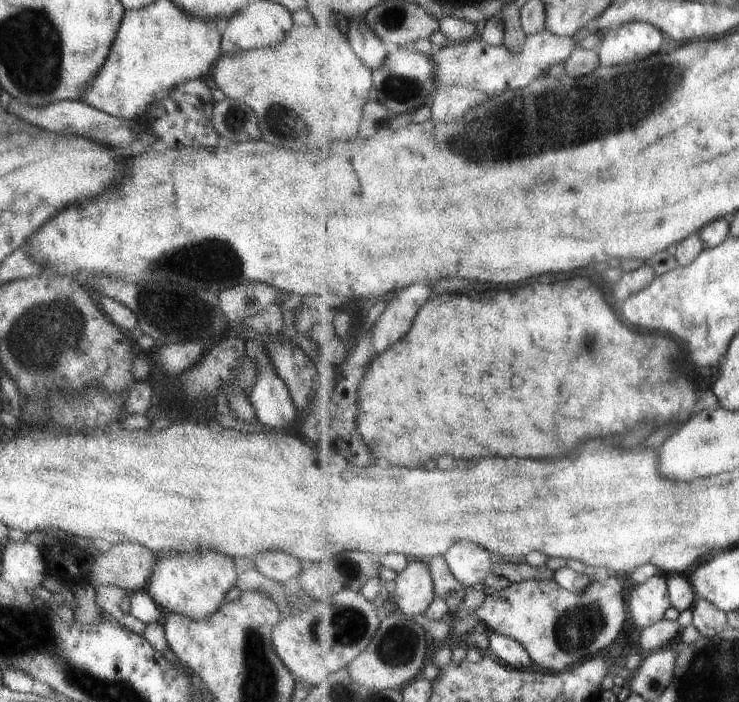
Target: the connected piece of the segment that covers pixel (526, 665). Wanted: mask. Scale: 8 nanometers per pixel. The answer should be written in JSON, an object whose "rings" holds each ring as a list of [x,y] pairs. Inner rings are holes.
{"rings":[[[487,632],[486,645],[500,660],[503,660],[506,665],[514,669],[531,670],[535,668],[528,650],[514,638],[499,633]]]}

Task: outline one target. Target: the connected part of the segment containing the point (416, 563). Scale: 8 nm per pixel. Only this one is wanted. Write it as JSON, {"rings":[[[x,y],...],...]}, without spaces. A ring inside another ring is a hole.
{"rings":[[[412,560],[404,572],[395,575],[396,590],[391,608],[420,619],[437,598],[433,575],[424,560]]]}

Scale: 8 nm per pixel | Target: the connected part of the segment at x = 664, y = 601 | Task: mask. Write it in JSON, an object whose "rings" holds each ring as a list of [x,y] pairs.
{"rings":[[[663,573],[638,584],[629,591],[628,596],[630,618],[639,629],[663,620],[666,612],[673,606],[669,590],[669,576]]]}

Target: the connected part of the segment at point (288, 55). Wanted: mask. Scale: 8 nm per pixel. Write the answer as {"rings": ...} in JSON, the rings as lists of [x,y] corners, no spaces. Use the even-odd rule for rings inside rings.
{"rings":[[[301,18],[292,26],[292,29],[285,35],[281,43],[277,43],[273,47],[265,47],[262,49],[249,49],[240,50],[238,48],[232,48],[231,55],[222,55],[215,61],[213,68],[210,71],[209,78],[214,79],[216,86],[220,89],[227,98],[244,102],[258,118],[259,128],[262,130],[262,138],[272,144],[272,146],[284,146],[284,148],[298,148],[298,150],[310,150],[310,148],[316,148],[316,146],[322,146],[324,142],[332,142],[334,140],[354,140],[360,132],[360,123],[362,122],[362,114],[364,114],[364,106],[366,106],[369,100],[369,95],[373,92],[373,72],[372,68],[353,50],[351,41],[349,40],[345,29],[332,25],[324,25],[322,23],[316,23],[312,19]],[[286,126],[290,128],[296,128],[296,130],[290,130],[290,132],[284,132]]]}

